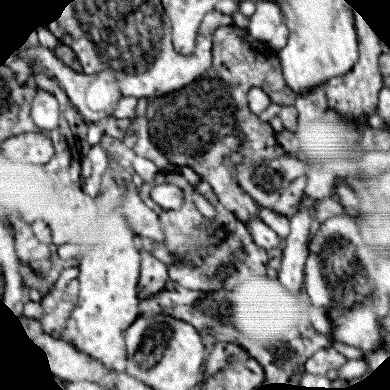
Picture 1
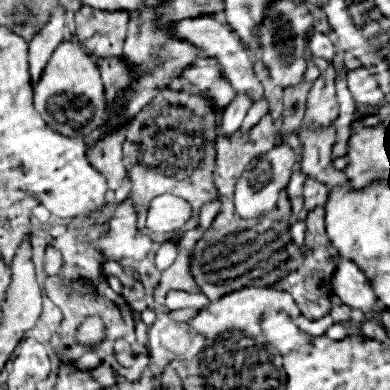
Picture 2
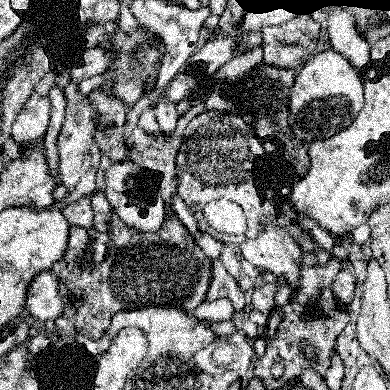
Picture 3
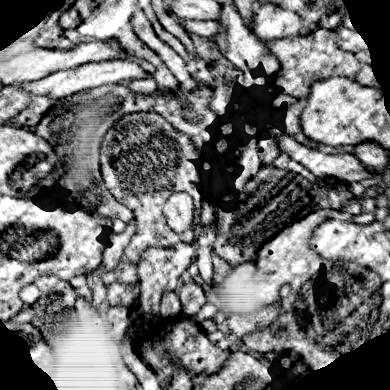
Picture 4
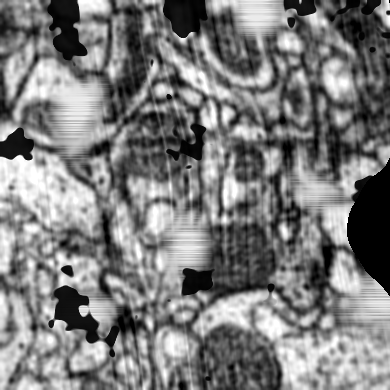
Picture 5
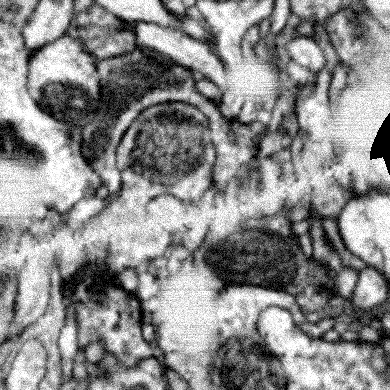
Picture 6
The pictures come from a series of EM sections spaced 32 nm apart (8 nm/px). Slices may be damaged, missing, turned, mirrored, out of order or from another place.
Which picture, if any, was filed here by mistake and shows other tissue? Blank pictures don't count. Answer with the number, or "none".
none

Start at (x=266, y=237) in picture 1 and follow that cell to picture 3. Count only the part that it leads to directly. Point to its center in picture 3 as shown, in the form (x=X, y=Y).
(x=165, y=115)

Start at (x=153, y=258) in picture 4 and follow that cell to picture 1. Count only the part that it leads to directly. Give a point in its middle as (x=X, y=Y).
(x=145, y=221)

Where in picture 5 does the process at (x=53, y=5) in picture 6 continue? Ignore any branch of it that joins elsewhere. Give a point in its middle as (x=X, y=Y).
(x=17, y=66)

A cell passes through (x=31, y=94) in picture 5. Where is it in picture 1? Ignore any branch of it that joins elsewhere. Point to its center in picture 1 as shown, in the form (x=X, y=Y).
(x=167, y=353)

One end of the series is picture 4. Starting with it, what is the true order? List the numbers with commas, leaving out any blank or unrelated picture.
4, 6, 3, 2, 5, 1

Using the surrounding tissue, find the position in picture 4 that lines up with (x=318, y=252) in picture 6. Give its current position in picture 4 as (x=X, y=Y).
(x=311, y=166)

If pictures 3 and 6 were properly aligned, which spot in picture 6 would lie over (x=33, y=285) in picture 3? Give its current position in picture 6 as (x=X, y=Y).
(x=377, y=282)

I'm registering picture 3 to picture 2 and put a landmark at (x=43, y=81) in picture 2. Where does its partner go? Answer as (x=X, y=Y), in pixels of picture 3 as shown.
(x=354, y=86)

